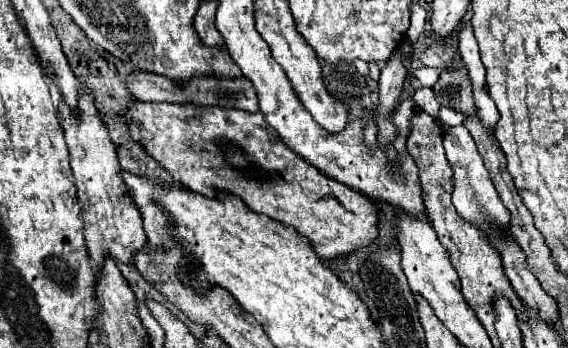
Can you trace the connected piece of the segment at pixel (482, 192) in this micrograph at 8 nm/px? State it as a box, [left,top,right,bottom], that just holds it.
[443,126,509,236]

